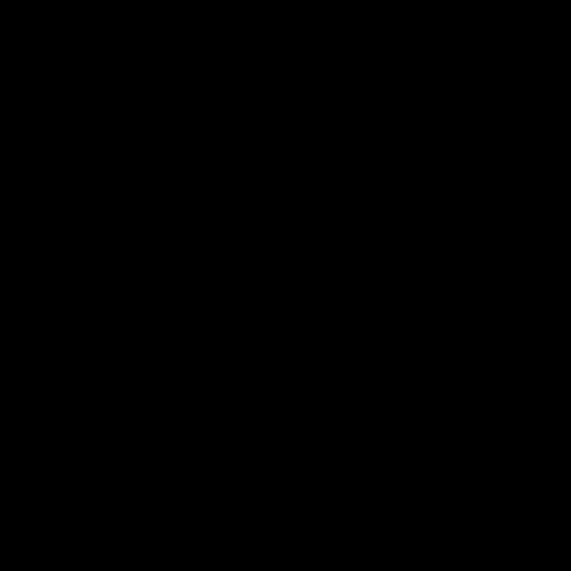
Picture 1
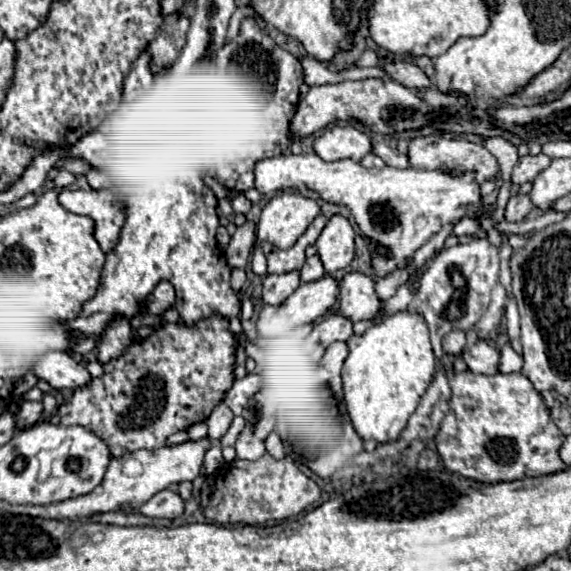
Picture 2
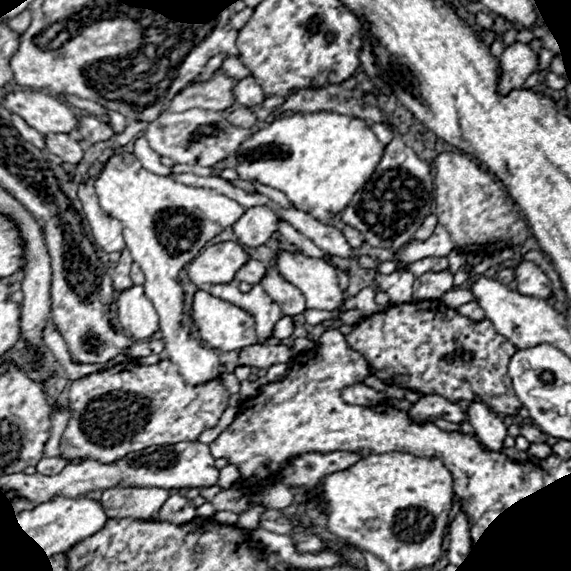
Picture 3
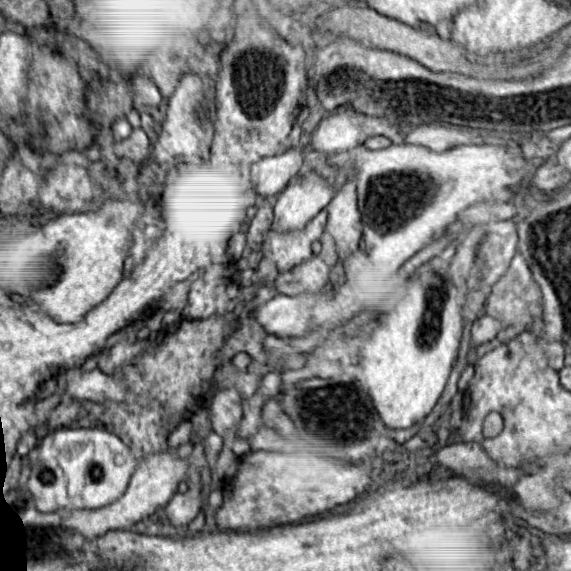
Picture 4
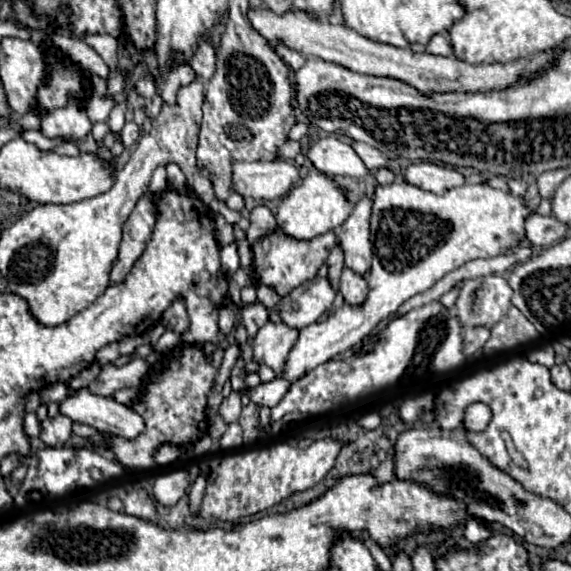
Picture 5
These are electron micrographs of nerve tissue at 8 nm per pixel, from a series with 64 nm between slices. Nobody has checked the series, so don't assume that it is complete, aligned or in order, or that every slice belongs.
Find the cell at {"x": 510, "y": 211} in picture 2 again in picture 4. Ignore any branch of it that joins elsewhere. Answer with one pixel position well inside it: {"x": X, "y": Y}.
{"x": 548, "y": 178}

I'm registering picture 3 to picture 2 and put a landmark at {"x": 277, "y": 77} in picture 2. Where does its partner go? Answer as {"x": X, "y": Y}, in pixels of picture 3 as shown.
{"x": 99, "y": 394}

